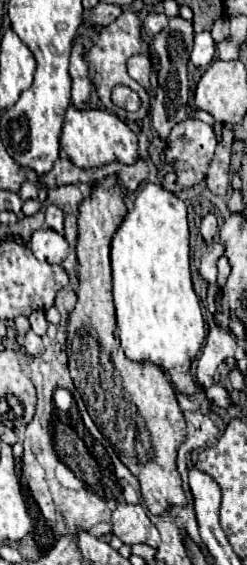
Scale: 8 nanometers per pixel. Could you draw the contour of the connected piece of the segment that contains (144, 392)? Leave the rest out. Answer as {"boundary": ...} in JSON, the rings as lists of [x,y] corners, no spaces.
{"boundary":[[[106,177],[92,189],[92,197],[80,205],[76,245],[80,291],[68,323],[68,363],[74,385],[92,421],[112,443],[120,461],[140,481],[142,499],[148,511],[158,517],[170,507],[186,507],[188,503],[176,469],[176,455],[186,439],[186,421],[168,377],[154,365],[128,361],[114,333],[116,317],[112,303],[110,245],[124,217],[124,195],[114,177]]]}

